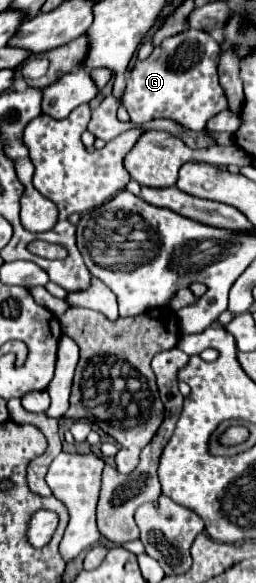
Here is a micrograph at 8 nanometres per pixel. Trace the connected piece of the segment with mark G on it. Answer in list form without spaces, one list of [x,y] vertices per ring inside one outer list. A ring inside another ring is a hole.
[[[187,29],[177,37],[169,37],[161,47],[155,47],[149,59],[137,61],[127,75],[123,105],[129,111],[132,128],[169,131],[191,149],[205,149],[209,141],[201,129],[219,111],[227,109],[223,89],[217,79],[217,59],[221,45],[205,31]],[[183,87],[183,91],[179,91]],[[185,127],[193,129],[185,129]]]

